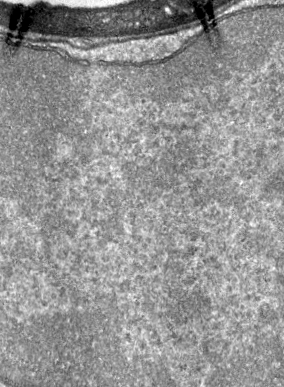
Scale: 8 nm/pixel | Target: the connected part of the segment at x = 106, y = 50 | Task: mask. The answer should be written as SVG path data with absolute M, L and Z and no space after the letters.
M203 23L195 27L189 27L180 31L160 34L156 36L147 36L126 41L114 41L108 44L95 47L78 47L60 41L33 41L20 39L25 47L35 47L39 49L55 49L65 52L68 56L76 60L96 63L114 63L114 64L150 64L165 61L176 54L184 44L190 39L198 36L207 29L208 23Z

